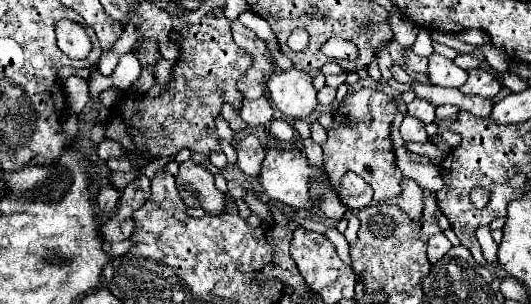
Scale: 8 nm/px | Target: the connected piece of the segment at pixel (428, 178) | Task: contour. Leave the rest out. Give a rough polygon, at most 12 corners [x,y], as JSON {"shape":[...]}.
{"shape":[[396,145],[396,163],[424,193],[442,189],[440,169],[416,163],[406,145]]}

